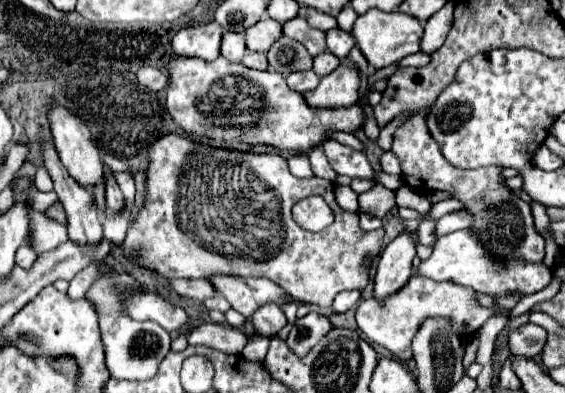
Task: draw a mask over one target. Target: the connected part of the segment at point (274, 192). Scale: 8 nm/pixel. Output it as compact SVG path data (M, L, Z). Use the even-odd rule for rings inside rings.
M168 134L162 136L160 140L156 140L156 144L152 144L150 148L150 168L148 168L148 180L146 180L146 188L148 188L148 196L146 202L140 210L140 214L136 216L136 220L130 224L130 230L126 234L124 240L124 248L126 252L132 256L138 256L138 262L154 272L158 272L160 276L172 280L172 278L210 278L210 276L240 276L240 278L248 278L248 276L264 276L268 280L274 280L276 284L280 284L284 288L284 292L290 292L290 296L296 296L302 302L320 306L320 308L330 308L332 300L338 292L342 290L364 290L368 280L370 280L370 264L366 264L366 258L376 258L380 248L382 248L382 238L384 238L384 228L380 230L372 230L372 232L364 232L360 228L358 222L358 214L346 212L342 210L336 200L334 200L334 184L330 184L328 180L322 178L310 178L310 180L300 180L296 176L290 174L288 170L288 162L278 156L278 154L242 154L242 152L230 152L230 150L216 150L216 148L208 148L202 144L194 144L188 136L178 136L178 134ZM306 196L322 196L326 200L326 204L332 208L334 212L334 222L332 226L328 226L322 232L308 232L302 230L294 220L292 220L292 206L296 202L300 202Z

